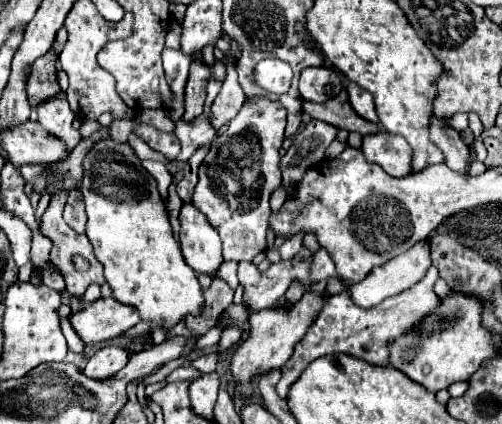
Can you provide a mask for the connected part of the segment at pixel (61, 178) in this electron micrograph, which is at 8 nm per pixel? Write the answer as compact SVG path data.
M93 132L87 138L81 138L81 142L73 148L69 158L61 160L59 164L25 164L21 168L21 174L29 184L33 184L33 190L49 190L51 194L59 190L73 190L73 186L83 176L83 158L87 152L95 146L95 142L101 140L101 132Z

